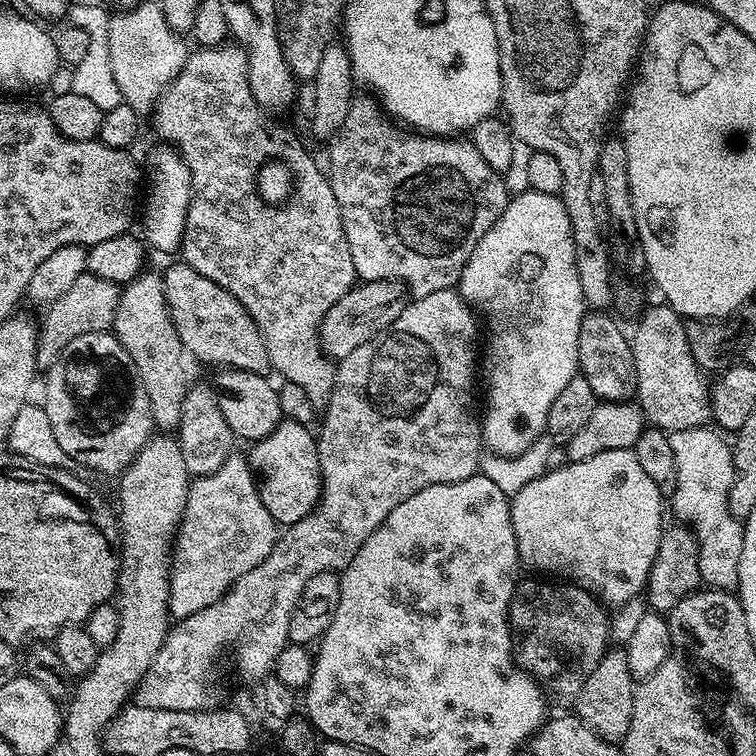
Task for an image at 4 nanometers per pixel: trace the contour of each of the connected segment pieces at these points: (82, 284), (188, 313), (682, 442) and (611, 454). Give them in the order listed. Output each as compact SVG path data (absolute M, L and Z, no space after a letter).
M85 274L76 279L74 286L70 286L70 290L66 290L66 294L62 294L57 300L52 301L50 307L45 311L49 312L44 316L44 324L42 320L38 328L37 369L46 370L50 366L54 366L58 354L62 354L62 350L66 350L67 344L74 342L74 338L78 338L78 334L109 331L114 322L121 291L122 288L119 284L101 276Z
M183 262L163 269L162 279L168 313L178 330L185 353L191 359L193 356L204 364L216 364L220 368L237 368L261 374L269 371L266 342L262 342L262 334L254 318L250 318L234 294L222 290L216 282L210 282L210 278L202 278L198 270Z
M705 426L694 429L678 430L670 435L670 450L674 450L674 462L678 470L676 489L670 493L670 508L676 511L681 525L692 529L700 547L698 566L700 579L709 589L732 590L738 585L738 566L742 558L742 542L744 541L744 526L737 517L732 515L728 505L728 495L736 480L736 467L732 461L732 448L723 440L715 427Z
M630 448L606 450L602 454L594 454L594 458L564 462L561 468L555 468L553 467L551 470L543 472L541 476L534 478L534 482L526 482L526 486L522 486L522 490L518 490L515 496L511 497L514 538L516 539L521 561L525 565L533 564L540 572L553 572L556 575L553 577L563 578L565 581L575 584L577 588L585 588L597 600L608 606L611 606L611 604L619 606L637 599L645 591L648 575L650 574L650 566L654 562L654 554L658 554L660 539L666 527L666 521L664 521L666 504L665 501L664 504L660 501L662 499L660 488L654 486L654 482L643 472L642 465L638 463L635 451Z

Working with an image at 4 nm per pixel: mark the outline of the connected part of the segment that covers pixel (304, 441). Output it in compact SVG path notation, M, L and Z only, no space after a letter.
M281 419L280 425L270 434L266 434L266 438L255 441L249 448L252 449L247 449L246 452L248 466L252 470L252 475L256 477L262 506L270 510L277 525L287 526L311 514L320 500L320 455L316 449L316 436L313 429L306 424Z

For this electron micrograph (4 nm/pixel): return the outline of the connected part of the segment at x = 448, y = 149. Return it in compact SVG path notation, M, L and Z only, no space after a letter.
M353 99L346 118L326 144L326 148L328 148L326 175L334 190L334 198L338 198L338 214L342 214L342 226L346 230L346 242L350 242L350 258L354 258L354 270L357 277L364 282L399 280L413 297L434 294L434 290L455 289L459 285L460 275L474 246L478 246L482 234L486 234L486 230L490 230L490 226L494 226L494 222L498 222L498 218L506 210L510 193L505 184L505 177L501 173L495 172L490 166L486 166L486 158L482 158L482 154L478 154L471 139L413 134L411 131L401 130L395 123L385 119L377 101L372 100Z

